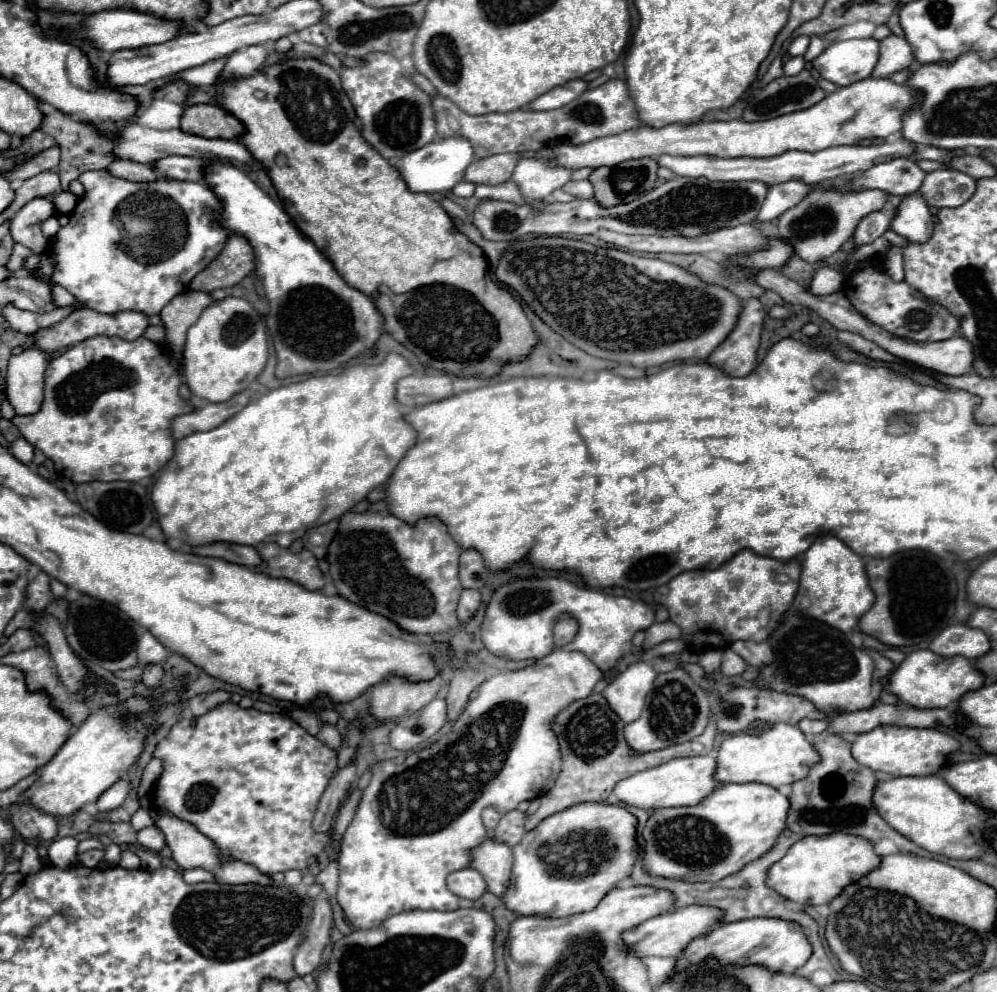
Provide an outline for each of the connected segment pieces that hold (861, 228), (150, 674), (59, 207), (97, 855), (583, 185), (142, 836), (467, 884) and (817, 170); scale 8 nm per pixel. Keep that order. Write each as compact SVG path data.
M879 210L879 212L863 218L863 222L859 222L859 226L855 228L855 234L853 234L855 246L871 244L881 234L885 234L889 230L889 222L891 222L893 214L895 214L893 210Z
M149 664L149 666L145 666L145 670L143 670L143 684L145 684L147 688L153 688L153 686L157 686L157 682L161 680L161 676L163 676L163 668L161 668L159 664Z
M57 192L57 194L49 194L49 200L53 202L53 206L55 206L55 210L59 212L59 214L71 214L71 210L75 208L75 204L77 204L77 196L73 196L71 192Z
M89 850L89 852L81 854L81 856L77 858L77 862L79 862L81 866L87 866L87 868L97 868L97 864L99 864L101 858L103 858L103 854L105 854L105 850Z
M571 180L563 186L563 190L577 196L577 198L591 198L593 196L593 186L591 186L589 180L579 180L579 182Z
M149 826L149 828L143 828L137 832L137 842L147 850L159 852L165 846L165 836L157 826Z
M461 868L447 876L447 888L461 898L475 900L487 890L487 884L483 882L483 876L477 870Z
M899 138L895 142L881 142L881 144L871 144L871 146L833 146L825 148L819 152L783 152L779 156L769 156L769 158L715 158L715 156L671 156L671 154L661 154L657 158L659 166L667 166L671 172L687 178L707 178L713 182L741 182L741 180L759 180L769 186L787 182L787 180L799 180L805 184L817 184L825 180L835 180L839 176L851 176L857 172L865 172L875 164L889 162L893 158L909 158L917 150L917 144Z

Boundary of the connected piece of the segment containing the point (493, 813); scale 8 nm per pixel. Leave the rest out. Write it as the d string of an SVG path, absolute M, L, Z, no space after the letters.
M485 808L483 810L483 824L485 824L485 828L487 830L493 830L495 826L497 826L497 822L499 822L499 818L501 818L501 814L495 810L495 808Z

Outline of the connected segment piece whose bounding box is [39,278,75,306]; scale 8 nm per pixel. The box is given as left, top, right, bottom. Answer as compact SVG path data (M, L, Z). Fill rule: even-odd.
M39 278L39 280L47 282L47 284L51 286L51 296L53 296L53 304L55 304L55 306L71 306L71 304L75 302L75 298L73 298L73 296L71 296L63 286L53 284L53 282L47 280L47 278Z

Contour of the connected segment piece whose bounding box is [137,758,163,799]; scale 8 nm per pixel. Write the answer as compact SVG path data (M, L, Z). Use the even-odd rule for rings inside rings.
M152 758L143 770L142 778L137 789L137 798L140 799L147 794L148 790L153 787L157 778L161 775L163 765L158 758Z

